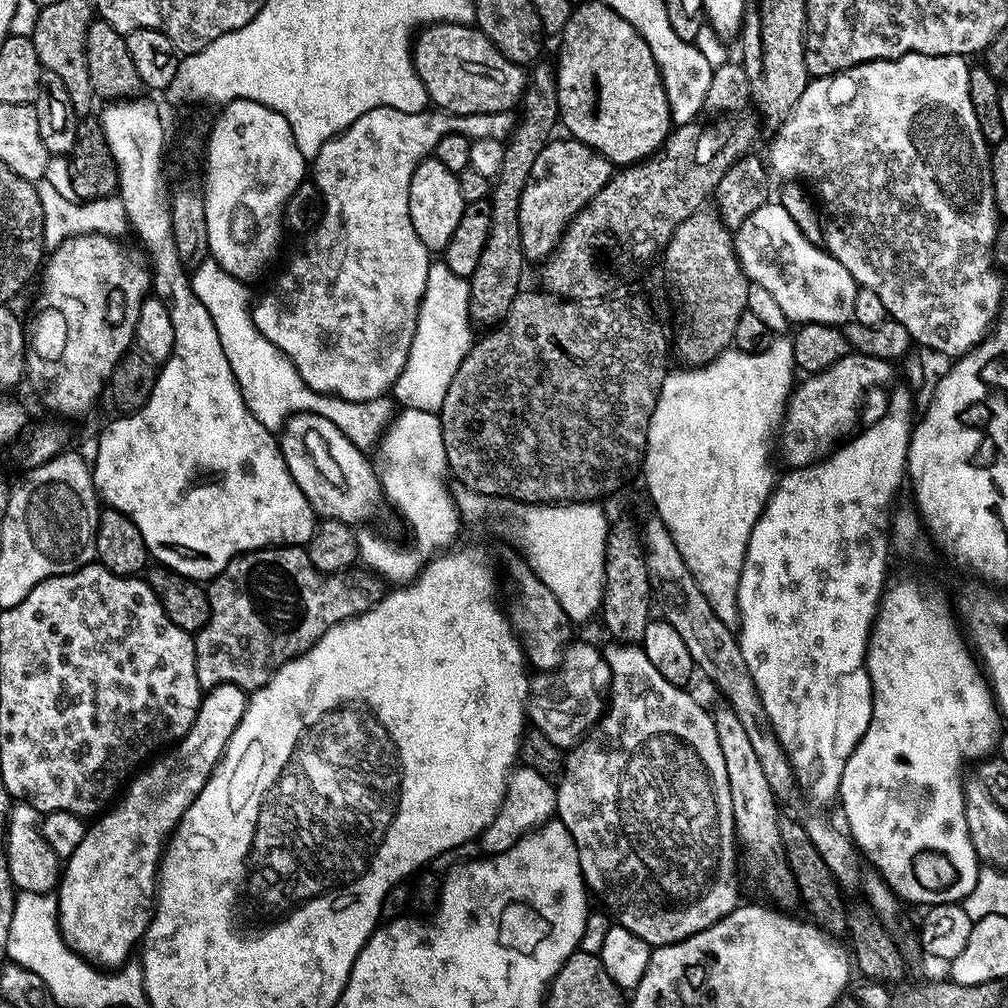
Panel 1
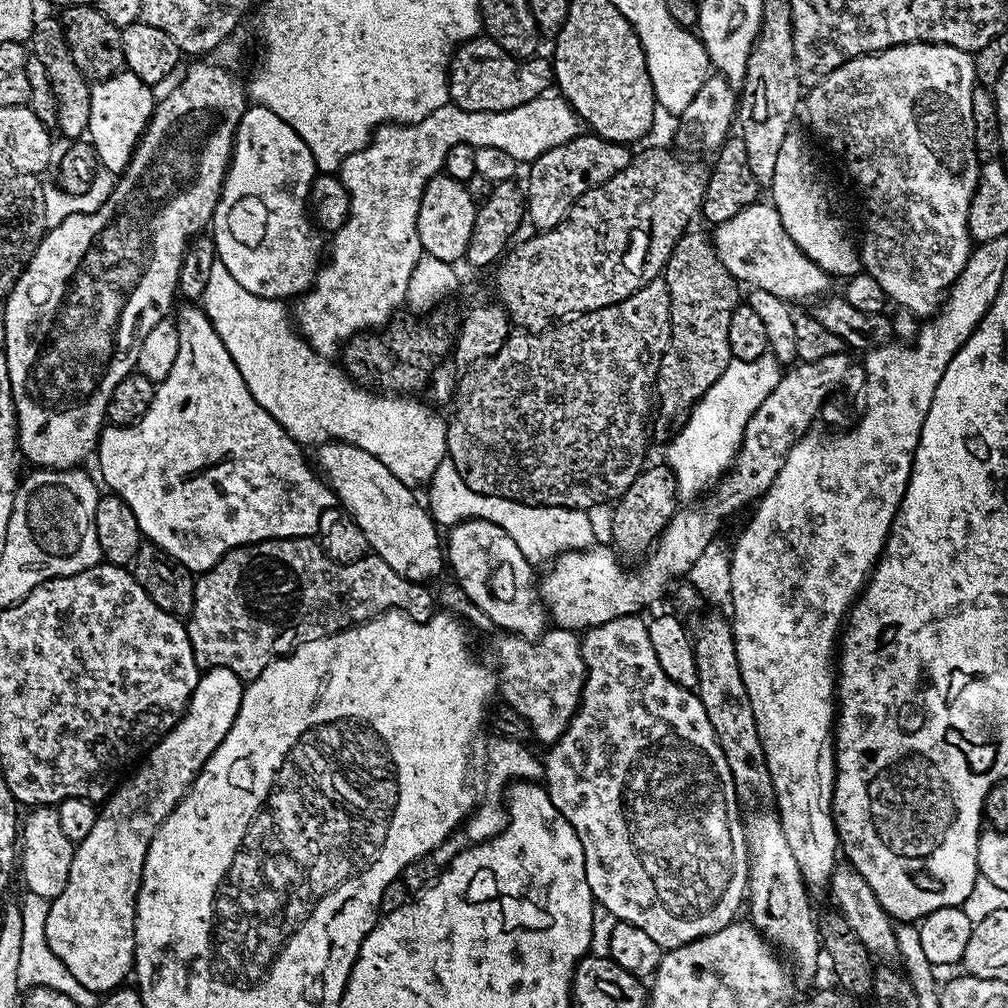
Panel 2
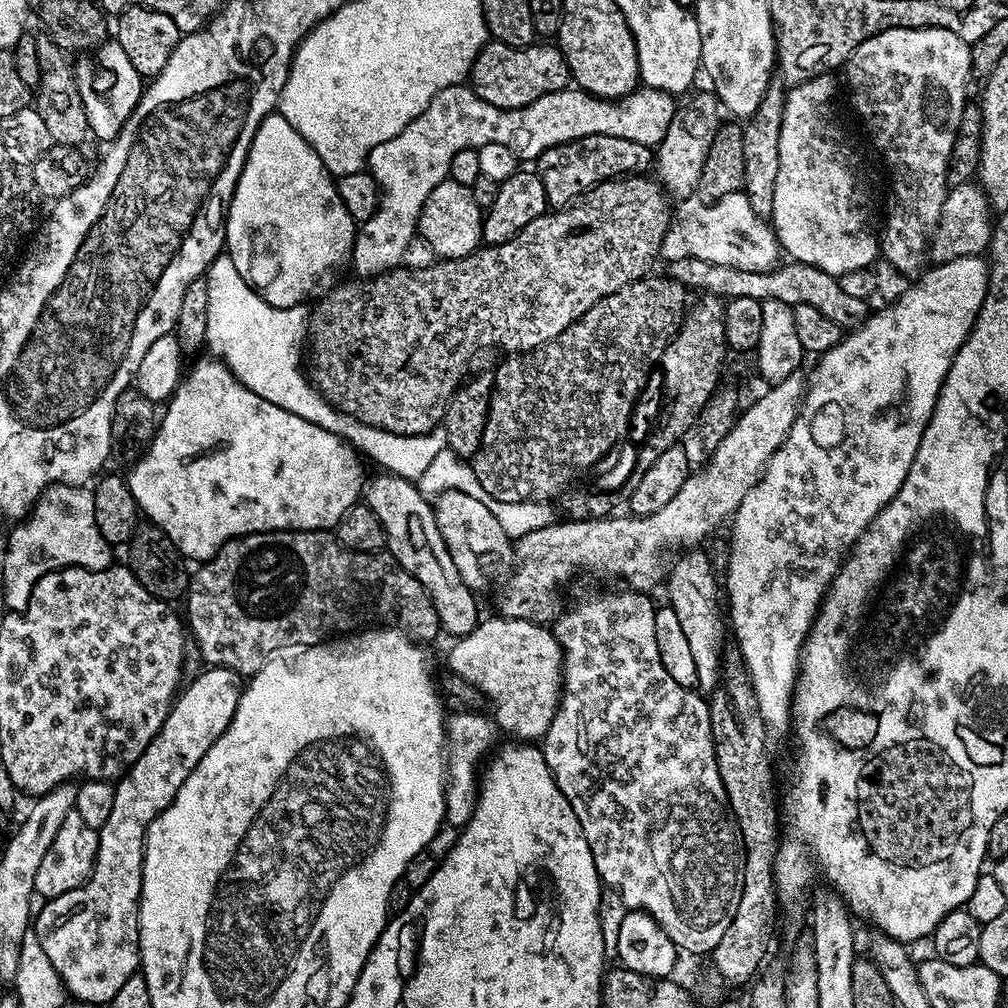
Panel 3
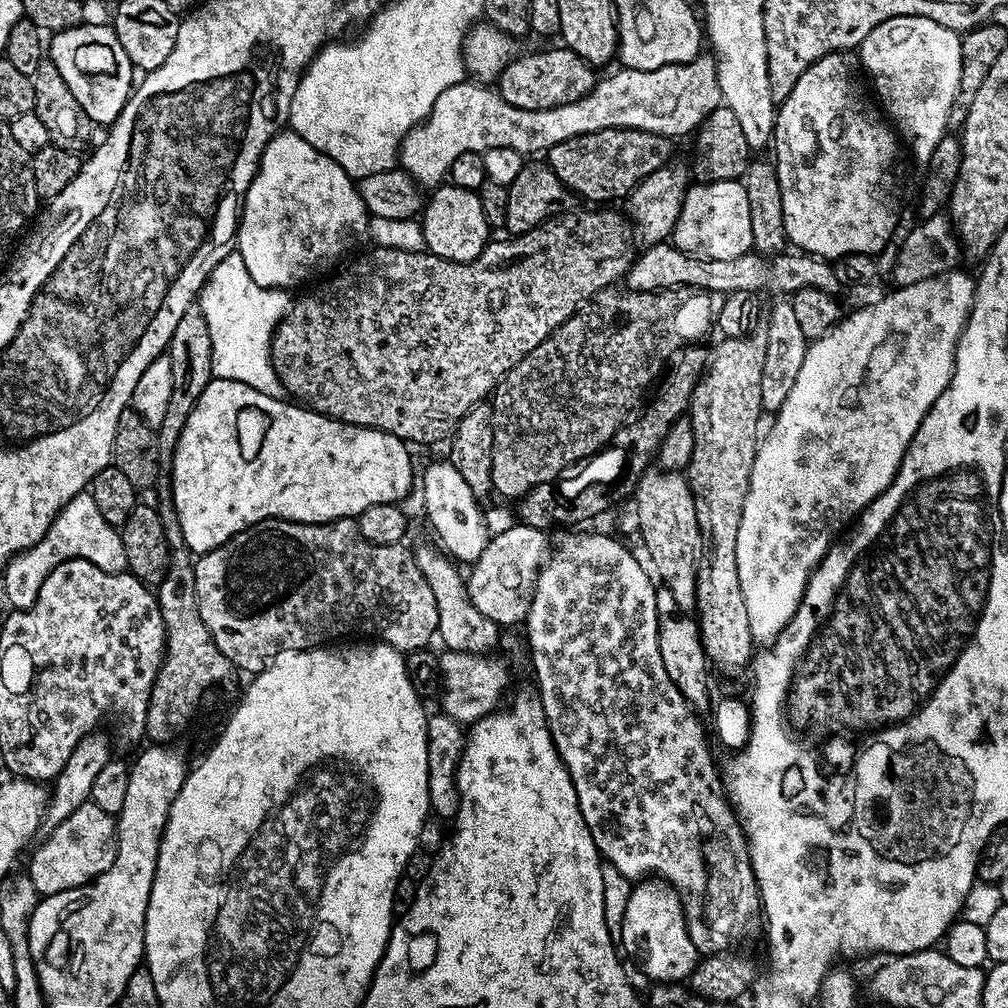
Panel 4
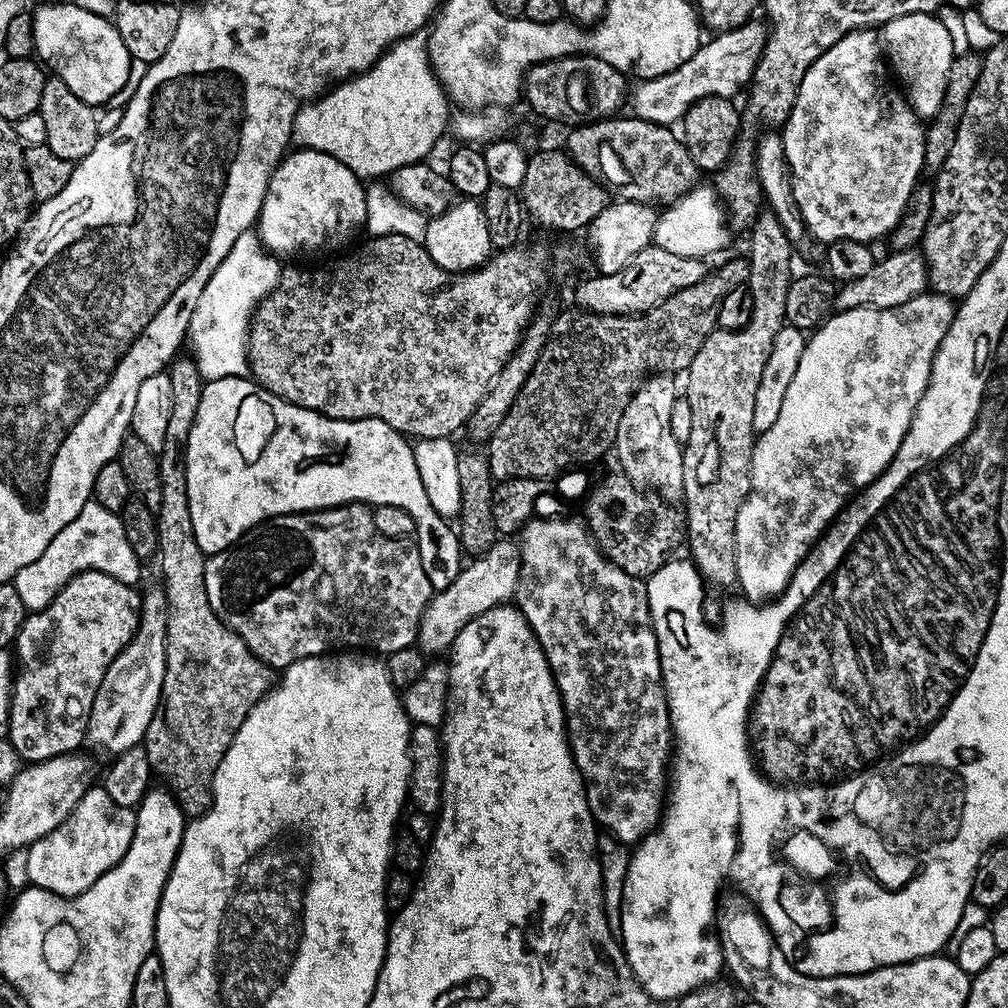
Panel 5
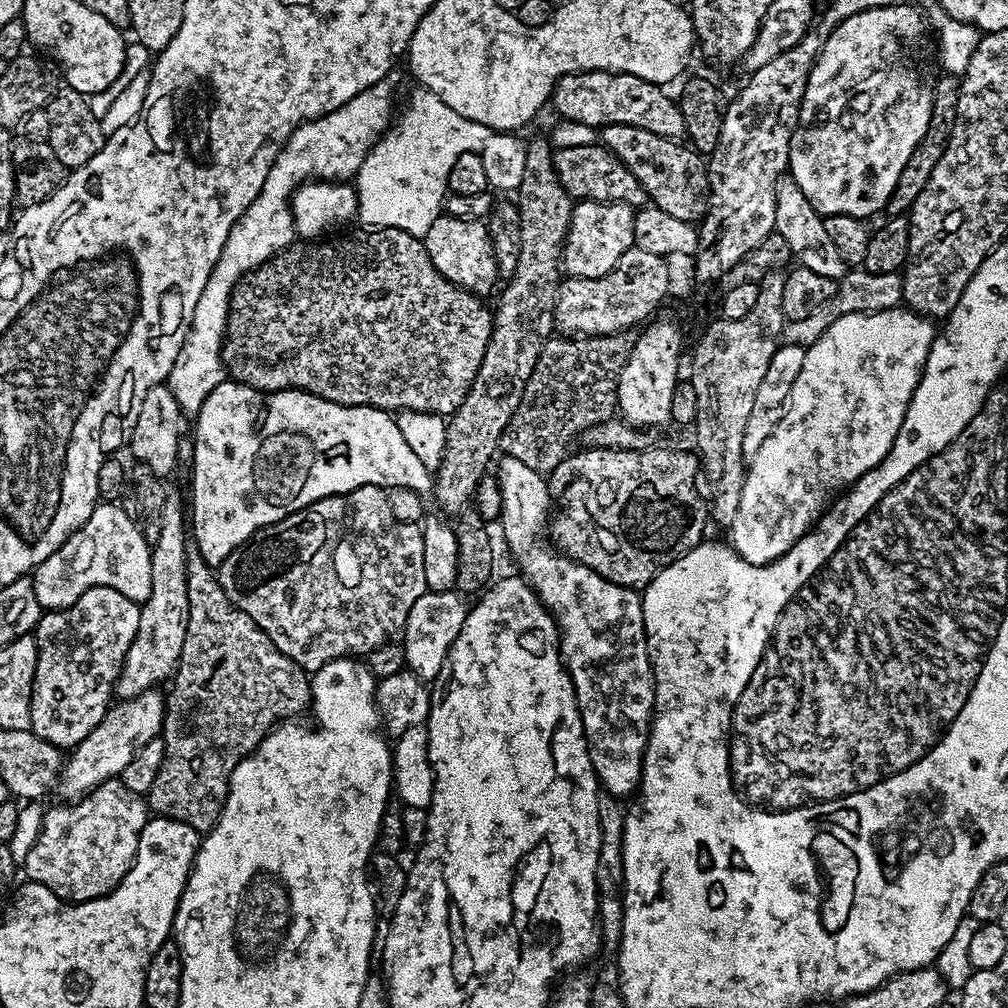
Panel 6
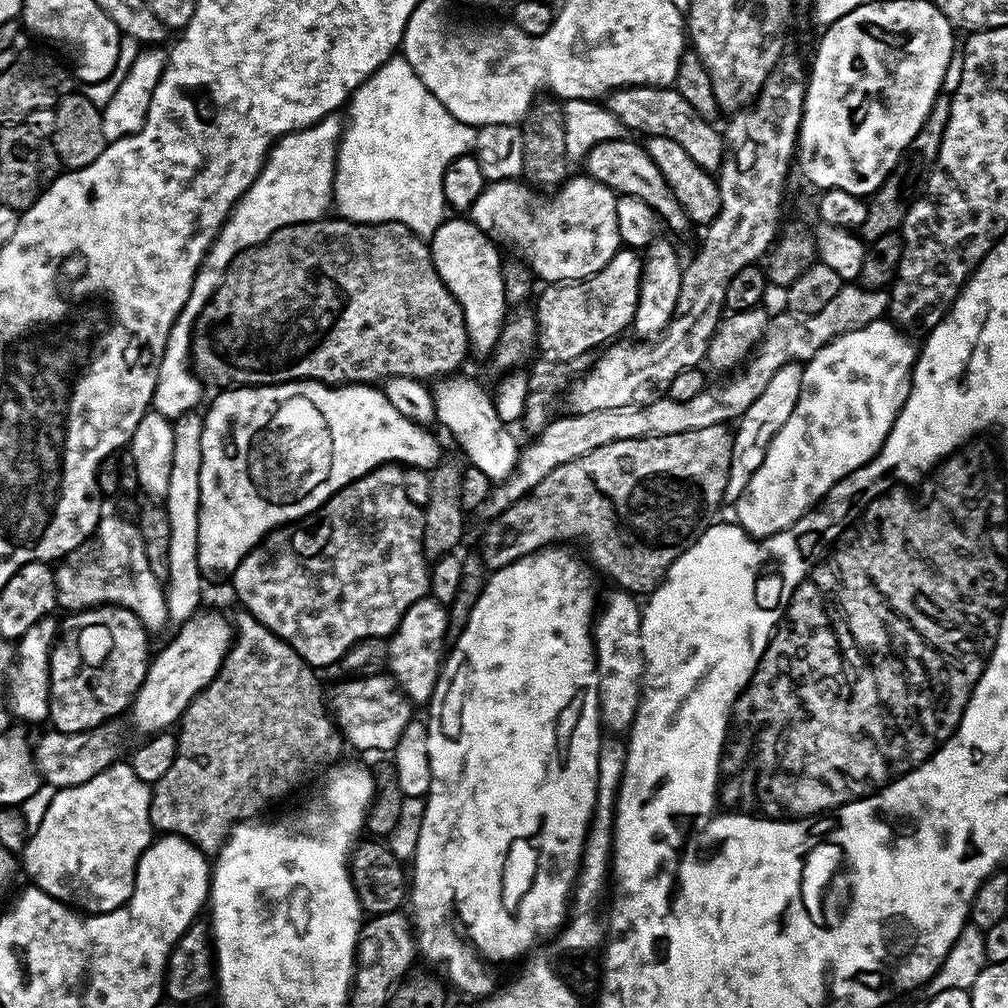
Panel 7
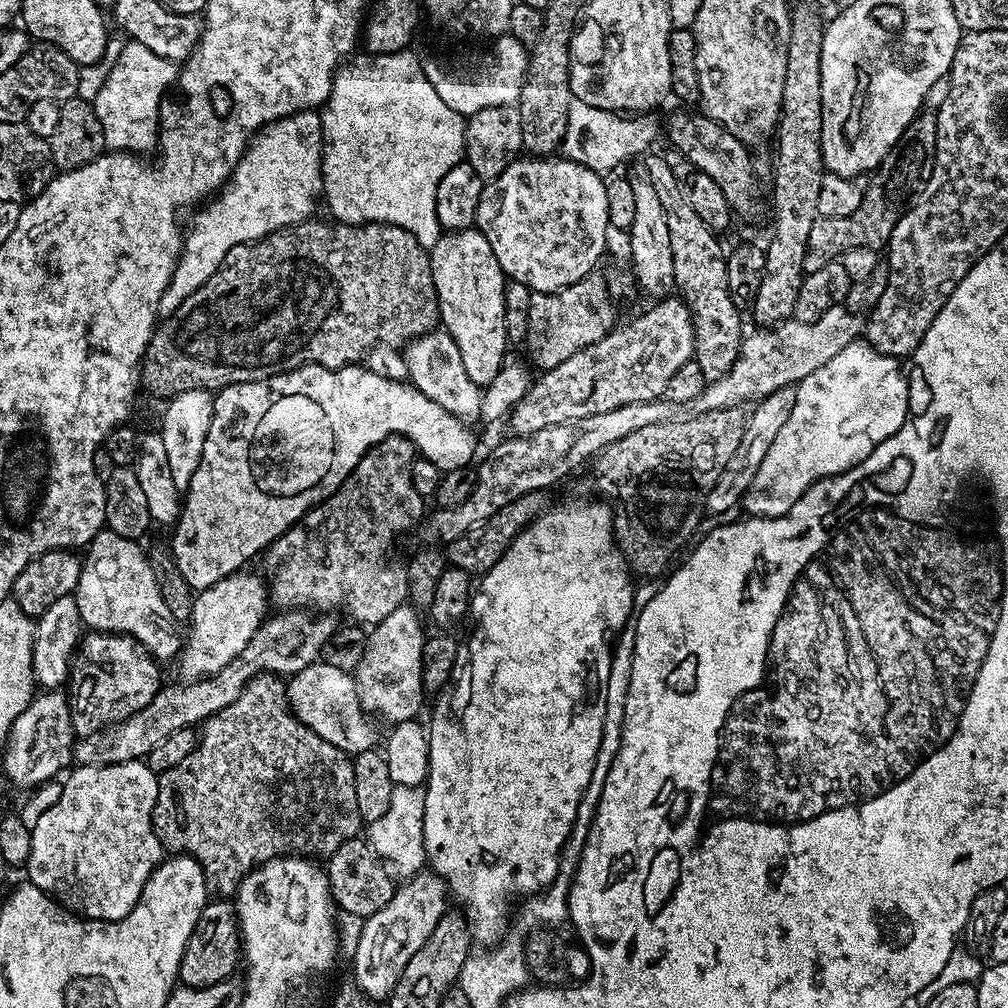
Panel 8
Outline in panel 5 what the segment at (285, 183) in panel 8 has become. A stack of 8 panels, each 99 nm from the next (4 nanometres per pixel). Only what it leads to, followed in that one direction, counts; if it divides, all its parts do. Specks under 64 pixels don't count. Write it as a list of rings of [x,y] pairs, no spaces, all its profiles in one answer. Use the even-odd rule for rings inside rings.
[[[420,34],[407,36],[387,49],[374,67],[329,87],[316,99],[303,104],[296,111],[292,123],[292,140],[298,142],[300,148],[318,150],[338,158],[338,162],[346,165],[361,181],[372,182],[387,177],[407,164],[427,161],[432,147],[449,127],[448,108],[450,109],[448,93],[432,70],[425,37]],[[252,230],[241,234],[218,270],[214,270],[210,282],[206,282],[188,323],[186,340],[189,345],[192,343],[190,355],[204,381],[249,375],[248,330],[252,313],[269,292],[277,291],[281,280],[281,261],[265,248],[259,235]]]

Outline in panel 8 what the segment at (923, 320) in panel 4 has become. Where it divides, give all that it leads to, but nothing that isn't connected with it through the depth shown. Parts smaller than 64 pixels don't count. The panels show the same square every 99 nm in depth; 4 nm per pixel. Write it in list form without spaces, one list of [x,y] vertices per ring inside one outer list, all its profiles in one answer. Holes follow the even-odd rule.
[[[861,338],[834,354],[826,366],[818,366],[814,374],[806,374],[806,378],[795,385],[796,401],[790,418],[786,418],[778,438],[774,438],[770,450],[766,450],[766,458],[762,466],[758,466],[758,474],[754,474],[754,482],[750,482],[750,490],[742,501],[742,508],[748,511],[745,513],[749,517],[786,515],[811,484],[854,467],[865,460],[881,440],[895,434],[910,416],[908,380],[900,364],[897,357],[874,350],[867,339]]]

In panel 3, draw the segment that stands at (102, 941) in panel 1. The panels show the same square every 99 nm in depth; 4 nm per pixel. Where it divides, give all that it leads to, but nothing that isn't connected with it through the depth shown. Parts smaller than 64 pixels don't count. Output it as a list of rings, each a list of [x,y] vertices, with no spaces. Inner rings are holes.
[[[208,666],[203,670],[205,672],[201,676],[193,678],[192,685],[188,689],[185,687],[177,695],[172,709],[168,712],[166,722],[159,725],[157,734],[150,742],[150,746],[146,746],[146,750],[140,755],[138,762],[134,762],[132,767],[120,777],[118,783],[115,785],[114,806],[110,809],[110,818],[106,818],[106,822],[98,830],[100,833],[100,845],[98,846],[96,861],[92,867],[91,874],[88,876],[88,880],[82,886],[78,886],[66,894],[55,896],[54,899],[47,901],[44,909],[34,918],[35,936],[38,938],[38,942],[46,954],[46,958],[50,958],[50,966],[54,966],[54,970],[60,975],[60,981],[64,984],[65,993],[69,997],[90,1002],[93,1006],[100,1006],[100,1004],[107,1005],[112,1001],[114,994],[118,994],[118,990],[122,990],[122,982],[126,982],[126,978],[137,975],[138,969],[140,968],[140,891],[142,890],[142,866],[144,865],[144,835],[148,832],[150,822],[159,812],[166,810],[166,806],[170,806],[170,802],[178,794],[182,782],[186,782],[188,775],[196,769],[198,762],[206,754],[206,750],[210,750],[210,746],[214,746],[216,739],[228,729],[236,713],[238,702],[240,701],[242,680],[237,673],[219,666]]]

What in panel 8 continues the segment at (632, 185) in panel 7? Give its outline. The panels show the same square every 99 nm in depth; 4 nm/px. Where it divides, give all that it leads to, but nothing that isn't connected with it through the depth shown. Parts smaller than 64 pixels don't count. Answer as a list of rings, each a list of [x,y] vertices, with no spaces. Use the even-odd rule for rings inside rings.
[[[648,154],[643,157],[643,175],[650,182],[650,186],[654,186],[655,193],[662,201],[662,211],[666,213],[666,226],[670,229],[670,250],[674,254],[675,287],[692,312],[694,359],[698,362],[698,366],[702,366],[704,376],[706,370],[722,370],[722,374],[726,374],[738,358],[738,350],[742,339],[742,331],[740,332],[742,312],[741,309],[734,306],[734,302],[730,302],[730,290],[726,290],[726,248],[720,245],[721,237],[712,232],[710,226],[706,226],[706,222],[702,222],[701,216],[690,206],[690,202],[686,202],[682,190],[678,187],[678,178],[674,178],[674,174],[665,162],[663,155],[654,155]]]

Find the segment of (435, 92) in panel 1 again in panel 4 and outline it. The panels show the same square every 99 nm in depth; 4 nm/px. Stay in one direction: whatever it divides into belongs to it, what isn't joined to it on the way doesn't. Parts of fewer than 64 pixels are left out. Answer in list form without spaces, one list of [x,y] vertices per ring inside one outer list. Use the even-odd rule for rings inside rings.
[[[557,46],[515,57],[500,72],[496,86],[503,100],[518,109],[550,109],[558,104],[577,101],[592,92],[598,81],[594,72],[593,65],[586,63],[580,55],[569,48]]]

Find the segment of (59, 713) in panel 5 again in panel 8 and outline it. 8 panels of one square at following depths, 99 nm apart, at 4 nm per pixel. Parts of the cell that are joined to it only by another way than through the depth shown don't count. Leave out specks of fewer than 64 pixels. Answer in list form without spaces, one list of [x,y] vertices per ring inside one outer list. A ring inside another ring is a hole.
[[[89,631],[79,643],[70,669],[73,677],[84,676],[76,688],[76,697],[70,700],[73,733],[80,738],[91,736],[110,722],[126,720],[138,714],[142,706],[150,706],[162,687],[159,667],[132,636]]]

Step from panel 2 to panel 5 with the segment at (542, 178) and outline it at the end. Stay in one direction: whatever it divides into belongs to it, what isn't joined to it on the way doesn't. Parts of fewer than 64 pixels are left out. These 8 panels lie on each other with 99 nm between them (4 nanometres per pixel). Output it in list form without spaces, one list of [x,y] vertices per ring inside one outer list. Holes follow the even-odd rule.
[[[602,119],[595,123],[581,123],[573,127],[576,129],[569,134],[568,145],[566,145],[566,151],[572,161],[579,164],[586,172],[599,174],[609,189],[617,188],[620,191],[619,195],[626,200],[642,200],[656,206],[667,206],[674,200],[680,200],[686,193],[697,187],[699,180],[696,179],[701,179],[702,173],[697,168],[694,158],[690,158],[683,139],[677,133],[675,136],[671,127],[655,124],[649,120],[618,119]]]

